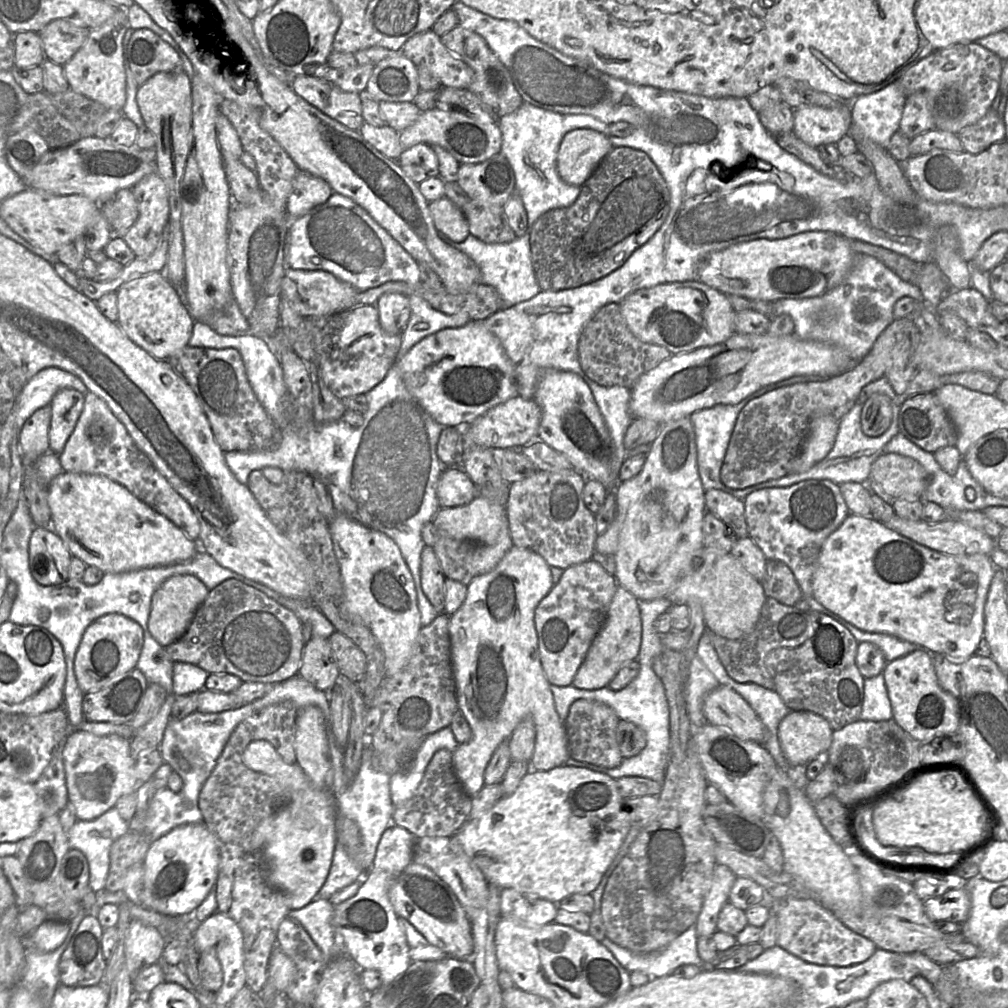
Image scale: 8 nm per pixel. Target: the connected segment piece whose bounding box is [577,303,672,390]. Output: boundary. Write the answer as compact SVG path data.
M616 303L602 306L586 322L579 337L577 351L581 369L589 379L602 386L620 385L630 390L641 375L672 355L662 346L636 338Z

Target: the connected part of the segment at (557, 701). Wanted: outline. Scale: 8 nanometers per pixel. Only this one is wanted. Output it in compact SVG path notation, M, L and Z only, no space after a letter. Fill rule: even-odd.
M669 598L639 601L642 619L642 640L636 661L639 663L640 668L636 678L624 689L613 691L609 687L604 687L597 690L583 690L573 685L563 687L550 684L555 709L563 722L568 716L571 705L577 700L584 699L605 704L617 714L620 720L633 723L643 730L646 735L645 748L638 755L623 759L621 764L615 768L603 768L573 759L568 759L565 765L577 766L604 773L615 780L623 777L643 777L663 784L670 753L670 711L663 683L653 671L653 660L656 657L661 658L664 650L664 646L661 642L662 635L658 634L656 630L656 621L658 617L668 611L672 605L673 603Z

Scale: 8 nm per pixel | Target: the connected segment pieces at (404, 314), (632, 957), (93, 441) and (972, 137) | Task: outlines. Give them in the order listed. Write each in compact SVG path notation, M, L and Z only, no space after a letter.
M385 293L375 303L379 323L388 334L402 334L409 320L411 308L408 296L401 293Z
M692 925L665 948L647 954L638 954L604 938L600 943L629 972L640 971L650 978L670 975L682 965L692 964L703 968L704 961L697 952L696 925Z
M89 391L84 397L81 415L63 451L58 455L63 471L102 475L117 482L199 544L200 524L190 504L173 489L149 457L138 448L106 402Z
M990 109L978 122L963 128L957 136L966 152L979 154L991 145L1006 140L1004 118Z

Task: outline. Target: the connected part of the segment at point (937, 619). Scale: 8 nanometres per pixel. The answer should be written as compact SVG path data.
M850 513L843 523L829 535L821 548L813 575L812 597L823 607L840 616L859 630L869 633L888 634L923 647L924 649L922 650L926 650L928 653L942 655L952 663L963 663L975 655L980 641L984 638L984 608L997 569L989 555L955 556L943 554L896 533L870 516L859 516Z

